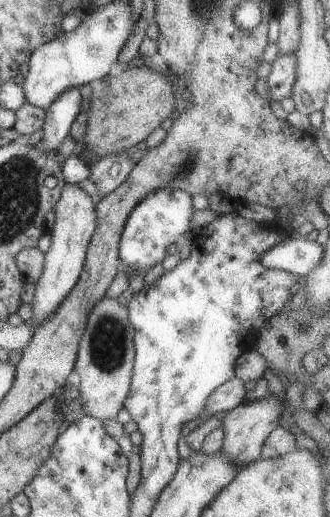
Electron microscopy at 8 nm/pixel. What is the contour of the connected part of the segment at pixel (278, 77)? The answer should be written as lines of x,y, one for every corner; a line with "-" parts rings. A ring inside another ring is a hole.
294,52
278,54
271,61
271,71
265,77
271,100
280,100
291,95
291,87
295,80

